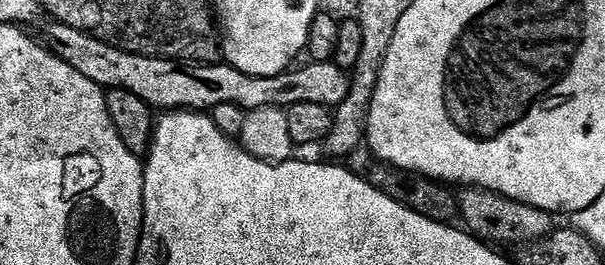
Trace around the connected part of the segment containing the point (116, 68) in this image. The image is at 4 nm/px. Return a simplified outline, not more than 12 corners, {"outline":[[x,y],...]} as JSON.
{"outline":[[55,21],[42,42],[82,77],[160,113],[326,105],[349,72],[308,61],[280,75],[189,65]]}

